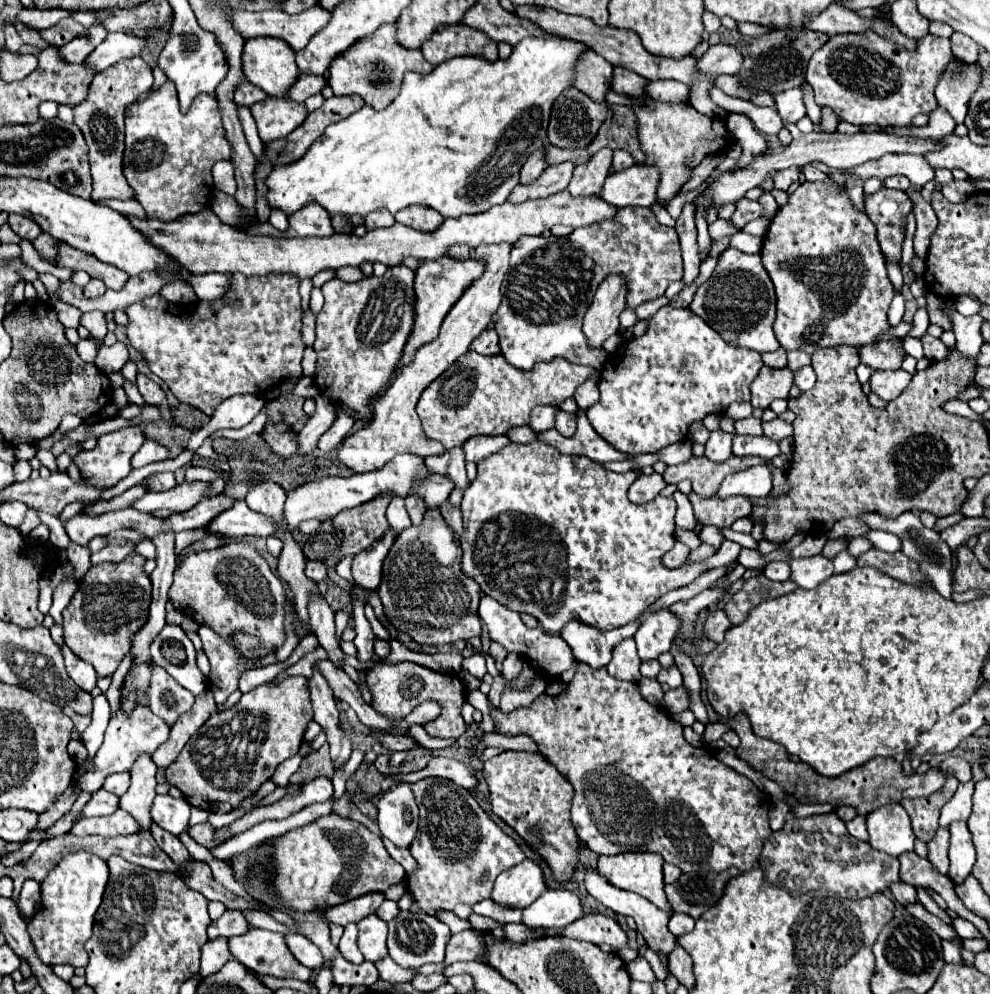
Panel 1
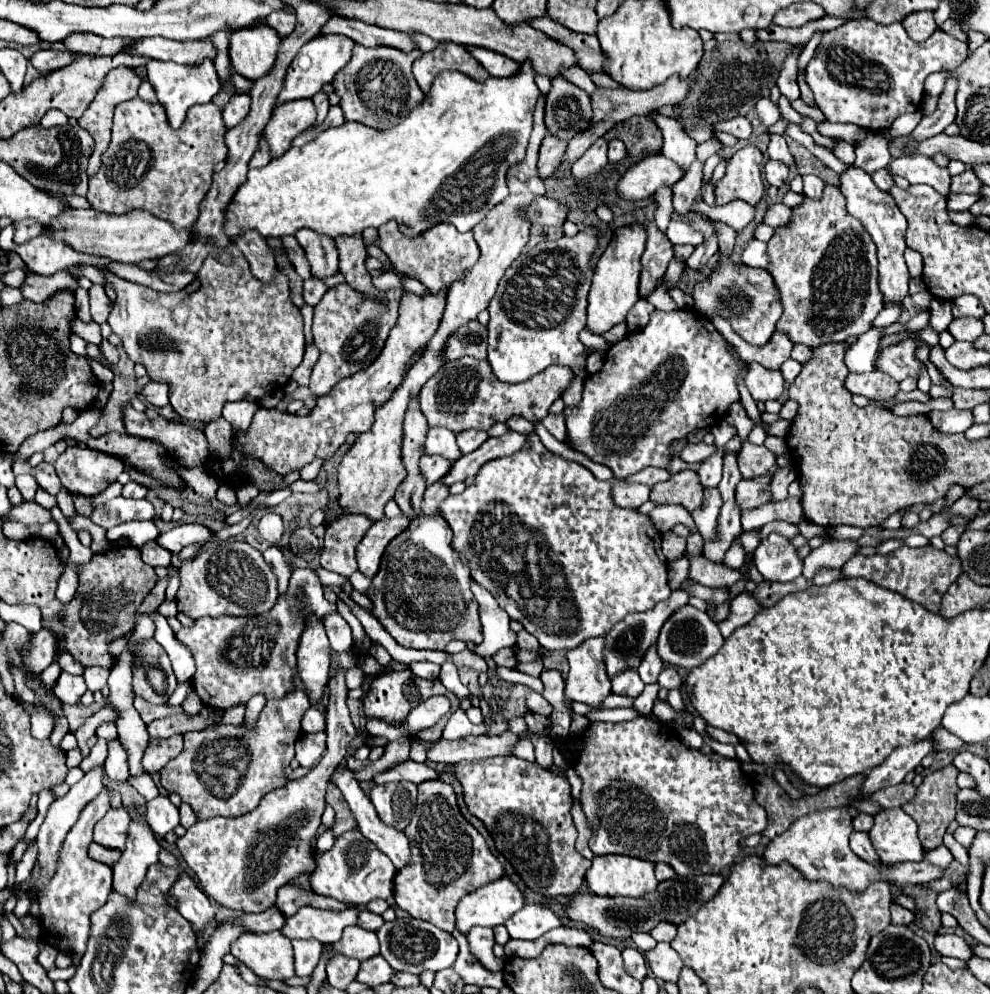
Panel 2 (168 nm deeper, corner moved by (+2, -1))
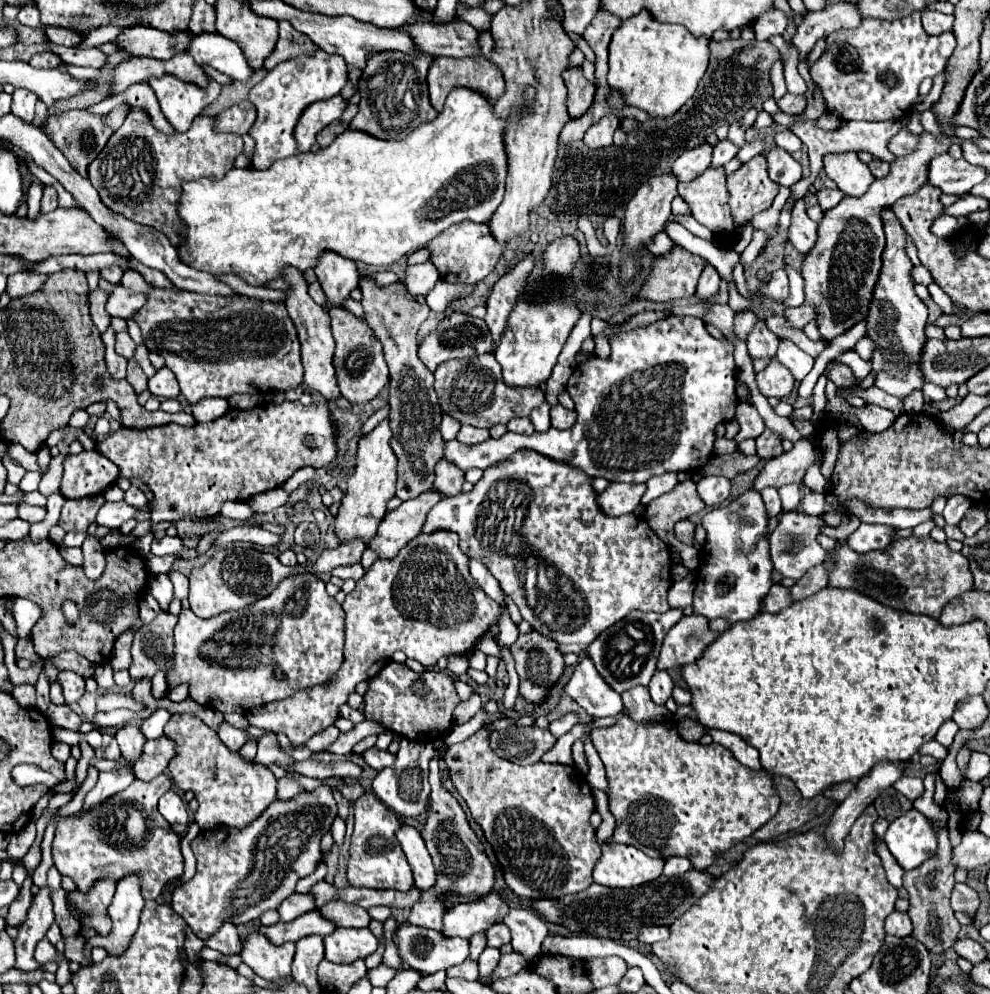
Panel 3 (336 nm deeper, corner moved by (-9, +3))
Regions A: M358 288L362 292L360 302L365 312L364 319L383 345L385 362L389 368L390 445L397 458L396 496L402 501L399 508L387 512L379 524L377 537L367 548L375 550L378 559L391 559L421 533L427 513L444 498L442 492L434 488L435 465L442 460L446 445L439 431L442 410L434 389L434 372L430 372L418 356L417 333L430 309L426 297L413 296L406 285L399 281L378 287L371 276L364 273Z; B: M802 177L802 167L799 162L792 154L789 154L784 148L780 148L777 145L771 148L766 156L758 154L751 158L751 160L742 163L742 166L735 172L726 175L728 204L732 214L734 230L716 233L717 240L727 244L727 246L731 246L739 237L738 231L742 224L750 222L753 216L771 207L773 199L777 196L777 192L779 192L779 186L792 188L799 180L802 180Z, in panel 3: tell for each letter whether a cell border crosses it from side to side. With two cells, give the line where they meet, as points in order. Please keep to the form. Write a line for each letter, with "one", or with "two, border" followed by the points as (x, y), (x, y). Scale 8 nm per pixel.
A: two, border (433, 487), (426, 489), (416, 497), (402, 502)
B: two, border (765, 156), (767, 174), (779, 185)

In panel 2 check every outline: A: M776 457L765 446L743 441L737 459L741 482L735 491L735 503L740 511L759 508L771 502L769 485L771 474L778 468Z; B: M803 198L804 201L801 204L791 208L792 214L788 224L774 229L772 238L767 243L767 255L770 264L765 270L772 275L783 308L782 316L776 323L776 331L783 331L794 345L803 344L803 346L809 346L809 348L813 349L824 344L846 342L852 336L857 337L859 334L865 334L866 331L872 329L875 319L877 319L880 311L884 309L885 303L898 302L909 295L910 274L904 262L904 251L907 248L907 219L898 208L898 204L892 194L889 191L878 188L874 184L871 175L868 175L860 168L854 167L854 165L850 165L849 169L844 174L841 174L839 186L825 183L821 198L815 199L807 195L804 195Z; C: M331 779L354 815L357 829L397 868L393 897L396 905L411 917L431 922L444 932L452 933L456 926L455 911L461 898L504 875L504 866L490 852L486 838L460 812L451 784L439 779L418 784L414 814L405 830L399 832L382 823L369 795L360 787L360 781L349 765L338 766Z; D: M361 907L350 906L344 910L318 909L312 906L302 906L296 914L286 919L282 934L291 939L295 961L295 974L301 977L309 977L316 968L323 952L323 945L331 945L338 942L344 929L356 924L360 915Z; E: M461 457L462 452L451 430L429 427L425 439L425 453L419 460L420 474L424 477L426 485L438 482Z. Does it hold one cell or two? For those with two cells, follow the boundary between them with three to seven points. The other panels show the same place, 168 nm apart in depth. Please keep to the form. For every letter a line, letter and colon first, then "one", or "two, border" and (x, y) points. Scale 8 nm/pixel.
A: two, border (770, 474), (764, 473), (757, 477), (741, 479)
B: two, border (839, 186), (845, 198), (847, 211), (860, 222), (876, 247), (878, 289), (884, 303)
C: two, border (403, 831), (408, 841), (410, 855), (408, 861), (397, 871)
D: two, border (291, 940), (295, 938), (314, 938), (322, 945)
E: two, border (424, 453), (442, 455), (452, 463)

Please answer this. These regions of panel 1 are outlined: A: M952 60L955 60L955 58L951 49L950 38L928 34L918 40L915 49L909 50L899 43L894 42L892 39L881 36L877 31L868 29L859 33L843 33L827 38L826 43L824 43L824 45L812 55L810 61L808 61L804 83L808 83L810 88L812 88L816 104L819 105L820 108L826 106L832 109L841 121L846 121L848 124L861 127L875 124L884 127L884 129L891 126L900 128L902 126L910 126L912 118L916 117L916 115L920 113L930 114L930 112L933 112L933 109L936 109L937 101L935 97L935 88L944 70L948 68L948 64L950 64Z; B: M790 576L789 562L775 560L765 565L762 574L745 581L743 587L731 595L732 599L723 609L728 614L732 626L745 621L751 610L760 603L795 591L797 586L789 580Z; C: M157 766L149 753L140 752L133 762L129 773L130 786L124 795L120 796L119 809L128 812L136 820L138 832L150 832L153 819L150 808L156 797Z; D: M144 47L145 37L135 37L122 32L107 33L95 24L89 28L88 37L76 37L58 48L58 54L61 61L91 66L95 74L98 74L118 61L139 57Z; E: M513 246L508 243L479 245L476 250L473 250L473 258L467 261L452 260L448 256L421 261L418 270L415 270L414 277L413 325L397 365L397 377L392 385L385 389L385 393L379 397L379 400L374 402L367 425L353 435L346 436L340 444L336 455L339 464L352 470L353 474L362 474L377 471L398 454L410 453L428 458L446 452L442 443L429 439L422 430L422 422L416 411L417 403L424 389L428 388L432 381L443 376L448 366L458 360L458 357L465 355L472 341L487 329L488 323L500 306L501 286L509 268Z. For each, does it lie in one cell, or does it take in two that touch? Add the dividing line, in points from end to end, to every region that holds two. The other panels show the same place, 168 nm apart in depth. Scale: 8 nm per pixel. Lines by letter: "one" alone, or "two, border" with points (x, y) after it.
A: one
B: two, border (762, 574), (772, 580), (788, 580)
C: one
D: two, border (107, 33), (94, 48), (83, 63)
E: two, border (473, 258), (483, 265), (483, 270), (443, 316), (437, 336), (424, 344), (398, 373)

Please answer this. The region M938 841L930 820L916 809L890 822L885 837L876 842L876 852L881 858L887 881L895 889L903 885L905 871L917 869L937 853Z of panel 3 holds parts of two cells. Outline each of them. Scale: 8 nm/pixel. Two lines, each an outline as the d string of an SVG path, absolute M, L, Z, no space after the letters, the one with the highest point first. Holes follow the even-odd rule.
M916 809L910 810L907 814L890 822L887 827L885 837L881 839L889 849L898 865L901 866L903 871L910 871L917 869L923 862L932 858L937 853L938 841L934 827L930 820L921 812Z
M878 840L878 842L876 842L876 852L882 860L883 869L885 869L885 874L889 884L895 887L895 889L901 888L905 871L903 871L901 866L898 865L895 857L889 853L889 849L887 848L887 845L885 845L884 841Z

